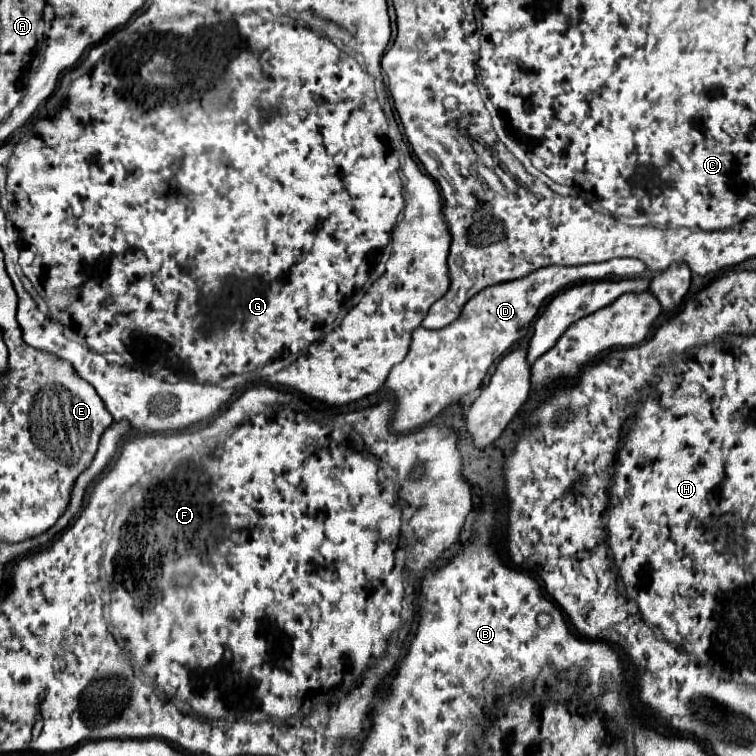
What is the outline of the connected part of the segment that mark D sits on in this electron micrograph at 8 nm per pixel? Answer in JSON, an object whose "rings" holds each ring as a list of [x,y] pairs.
{"rings":[[[614,258],[610,262],[586,266],[544,266],[542,270],[534,270],[534,274],[528,274],[526,278],[518,278],[514,282],[500,282],[478,292],[464,306],[460,318],[444,330],[416,328],[412,334],[412,346],[408,356],[392,368],[386,380],[386,388],[390,388],[398,400],[398,408],[394,414],[394,430],[414,430],[430,422],[438,412],[460,400],[464,394],[476,390],[482,384],[492,362],[526,334],[520,330],[530,326],[532,318],[538,314],[546,298],[554,296],[556,292],[574,282],[604,280],[606,276],[636,278],[644,270],[646,266],[642,266],[642,262],[634,258]]]}

